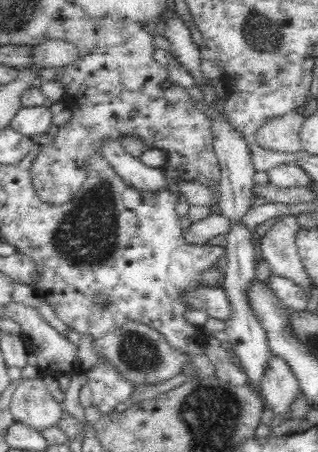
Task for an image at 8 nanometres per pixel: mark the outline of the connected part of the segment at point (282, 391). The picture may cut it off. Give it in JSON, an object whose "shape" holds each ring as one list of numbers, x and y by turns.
{"shape":[[277,356,268,358,268,368,262,376,259,393,266,408,272,410,273,416,280,416,284,421,290,418,294,400,302,394,289,364]]}

